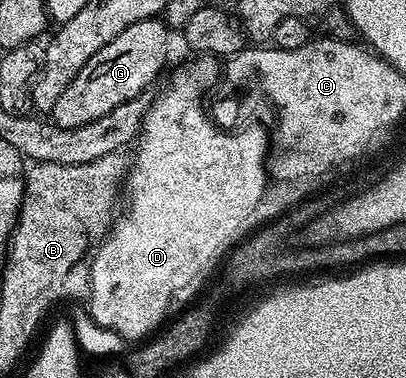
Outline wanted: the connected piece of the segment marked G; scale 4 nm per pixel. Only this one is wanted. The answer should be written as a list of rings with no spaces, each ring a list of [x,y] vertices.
[[[163,20],[136,22],[112,42],[107,43],[74,77],[74,81],[62,92],[50,117],[53,122],[67,129],[82,127],[101,118],[118,104],[141,96],[152,80],[164,69],[168,61],[168,33]]]

